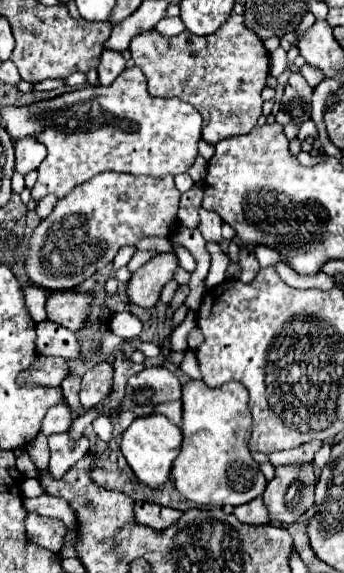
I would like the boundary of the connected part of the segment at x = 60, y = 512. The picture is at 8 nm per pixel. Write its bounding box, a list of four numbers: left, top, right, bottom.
[23,494,77,530]

